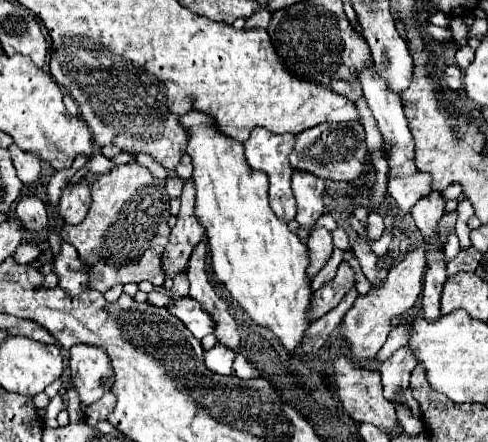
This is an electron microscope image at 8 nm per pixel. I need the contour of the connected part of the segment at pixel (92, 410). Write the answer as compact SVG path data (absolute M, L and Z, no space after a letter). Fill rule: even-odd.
M107 392L101 400L97 400L95 404L89 404L89 406L87 406L83 420L85 420L87 424L91 424L91 426L95 426L95 424L101 422L101 420L107 420L107 416L109 416L109 414L113 412L113 408L115 408L115 402L117 402L115 394L113 394L113 392Z

